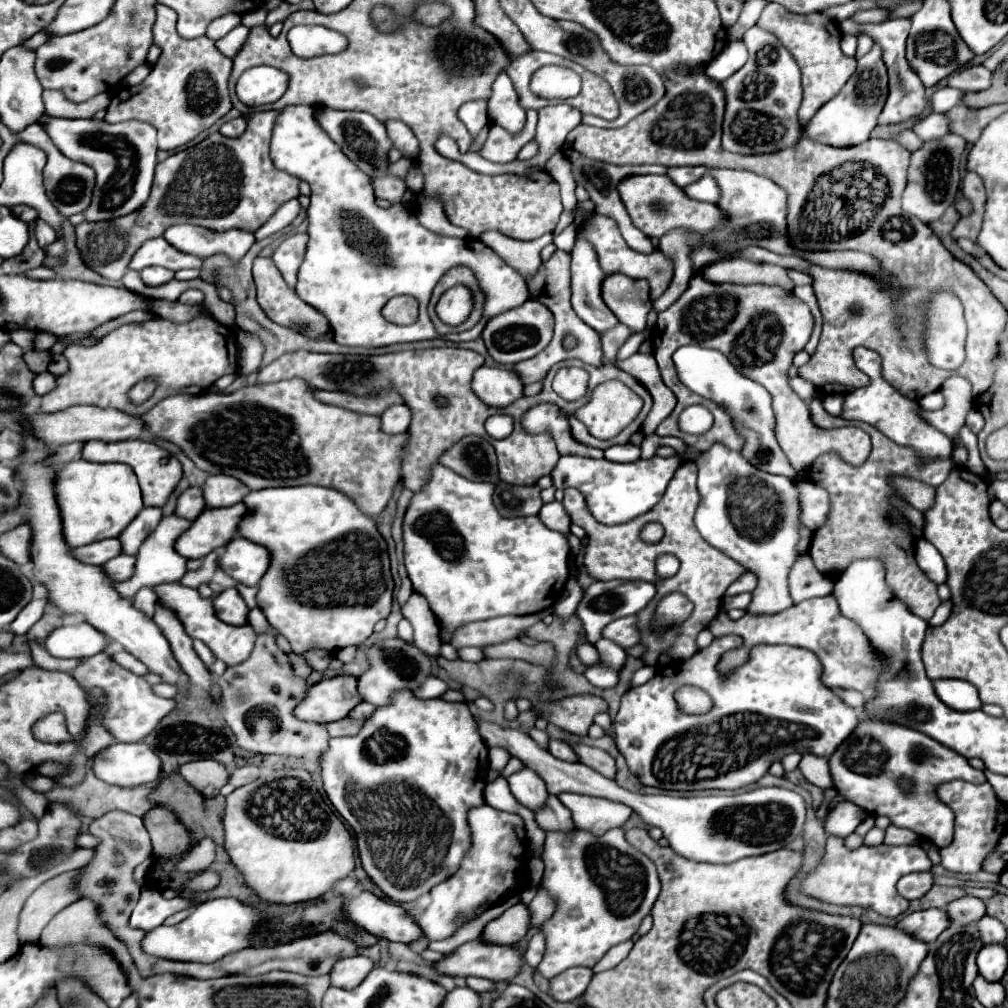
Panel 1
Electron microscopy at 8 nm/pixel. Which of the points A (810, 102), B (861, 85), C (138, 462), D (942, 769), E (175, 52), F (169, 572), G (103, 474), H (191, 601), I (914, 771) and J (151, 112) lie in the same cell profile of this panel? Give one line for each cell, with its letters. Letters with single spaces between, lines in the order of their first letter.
A
B
C
D I
E J
F
G
H

